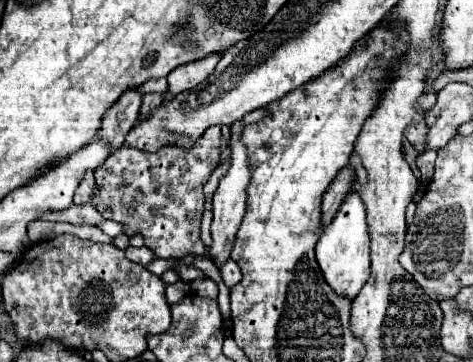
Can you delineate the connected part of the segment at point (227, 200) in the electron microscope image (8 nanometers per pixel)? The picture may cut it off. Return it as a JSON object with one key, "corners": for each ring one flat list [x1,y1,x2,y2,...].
{"corners":[[233,123,233,127,231,127,233,163,231,163,227,175,221,179,221,183,219,183,217,191,215,191,215,195,213,195,213,223,211,223,211,237,213,237,213,243,211,243,209,255,211,255,213,263,217,265,217,269,221,269,221,265,229,261,231,249,233,249,233,243,235,243,235,235,237,235,237,231,239,231,239,227,241,227,241,221,243,221,243,215,245,215,245,199,247,199,247,185,249,185,249,179,251,179,251,169,249,169,245,145,239,141,241,129,243,129,243,125]]}

